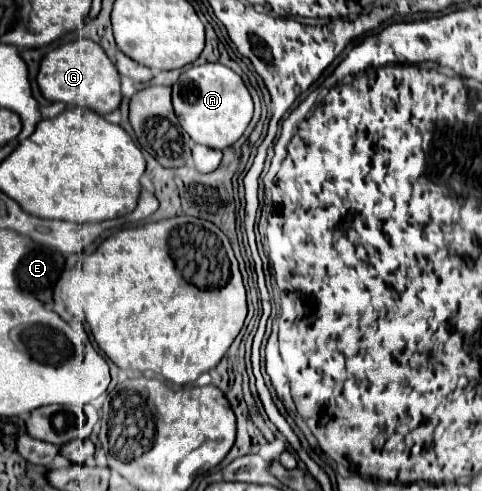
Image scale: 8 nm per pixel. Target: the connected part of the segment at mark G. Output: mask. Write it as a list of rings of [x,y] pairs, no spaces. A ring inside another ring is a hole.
[[[78,38],[74,42],[60,46],[60,48],[54,48],[52,52],[48,52],[42,58],[36,82],[38,82],[44,98],[50,102],[64,102],[68,106],[84,106],[98,114],[108,114],[119,106],[121,127],[131,137],[135,137],[128,120],[128,99],[122,99],[122,94],[120,94],[120,76],[116,72],[116,66],[112,64],[112,60],[104,54],[104,50],[96,42]],[[120,100],[122,100],[121,104]]]

